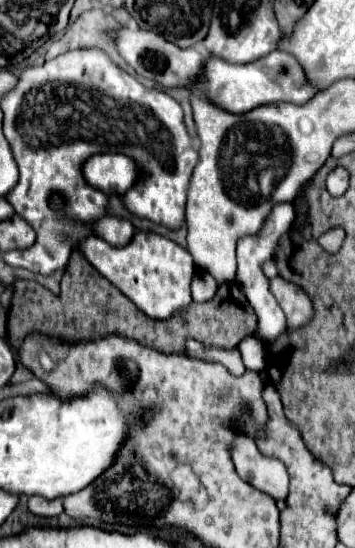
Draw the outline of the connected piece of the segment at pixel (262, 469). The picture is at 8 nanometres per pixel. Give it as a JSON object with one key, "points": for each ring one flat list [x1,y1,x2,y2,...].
{"points":[[240,436,230,446,230,456,236,472,242,480,254,488,270,494,274,500,284,500,288,496,288,472,278,458,264,456,254,440]]}

